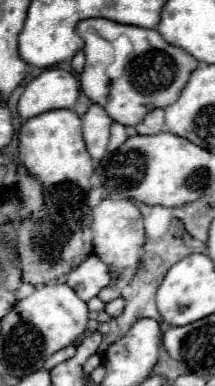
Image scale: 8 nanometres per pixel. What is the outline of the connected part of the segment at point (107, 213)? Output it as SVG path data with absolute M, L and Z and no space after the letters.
M103 200L93 210L93 252L111 270L111 284L97 294L105 304L119 298L121 290L133 278L143 254L143 242L145 242L143 216L133 200Z

